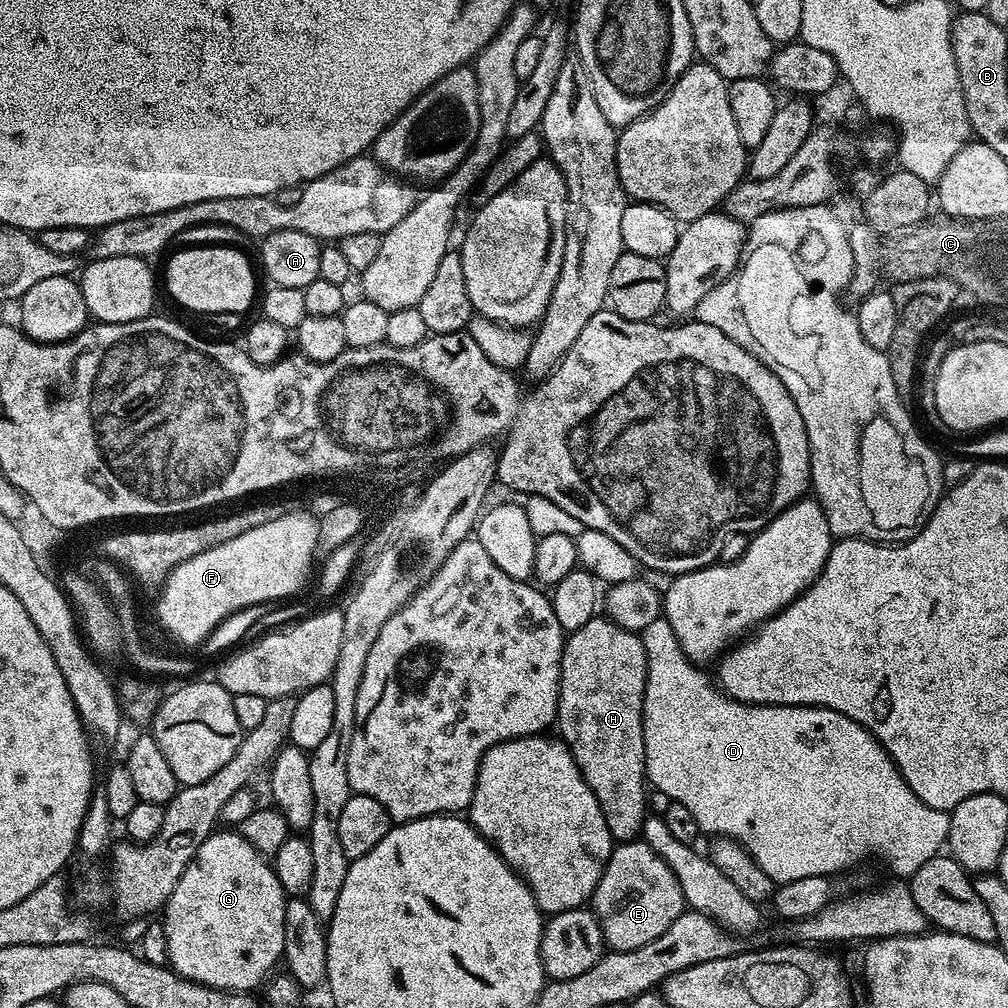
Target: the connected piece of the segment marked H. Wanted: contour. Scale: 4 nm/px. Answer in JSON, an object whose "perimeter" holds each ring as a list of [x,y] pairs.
{"perimeter":[[[596,614],[592,620],[586,622],[584,626],[567,633],[562,650],[562,666],[560,667],[560,693],[558,694],[558,710],[556,711],[555,727],[560,728],[559,739],[570,750],[582,778],[586,778],[586,786],[598,798],[598,806],[602,806],[602,818],[606,818],[606,826],[610,830],[613,841],[632,842],[641,835],[643,822],[648,808],[648,796],[644,793],[646,789],[646,742],[644,741],[644,731],[642,730],[642,702],[644,701],[644,691],[646,690],[646,650],[642,646],[639,635],[628,629],[618,626],[604,614]]]}

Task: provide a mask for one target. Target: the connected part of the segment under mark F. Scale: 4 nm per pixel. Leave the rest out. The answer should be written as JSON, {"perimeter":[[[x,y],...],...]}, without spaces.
{"perimeter":[[[286,510],[282,518],[274,522],[266,522],[262,526],[254,526],[254,530],[246,530],[238,538],[230,542],[222,542],[210,550],[202,550],[202,554],[194,554],[194,558],[186,558],[186,562],[178,565],[162,581],[164,589],[156,600],[156,616],[160,624],[180,644],[203,645],[204,641],[216,626],[228,616],[244,607],[258,603],[279,602],[295,592],[300,592],[313,579],[312,559],[320,548],[320,520],[311,511],[292,512]]]}

